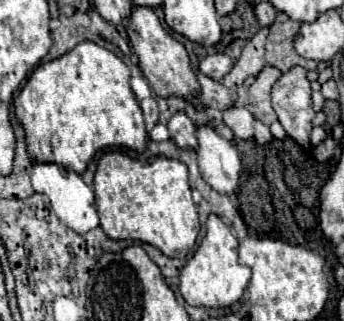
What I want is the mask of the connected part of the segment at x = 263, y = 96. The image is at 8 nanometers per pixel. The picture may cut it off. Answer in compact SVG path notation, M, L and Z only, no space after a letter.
M266 66L254 80L254 84L250 86L250 110L254 114L256 120L260 120L264 126L270 126L272 122L276 122L276 112L272 110L270 104L270 90L272 84L280 78L280 70Z

